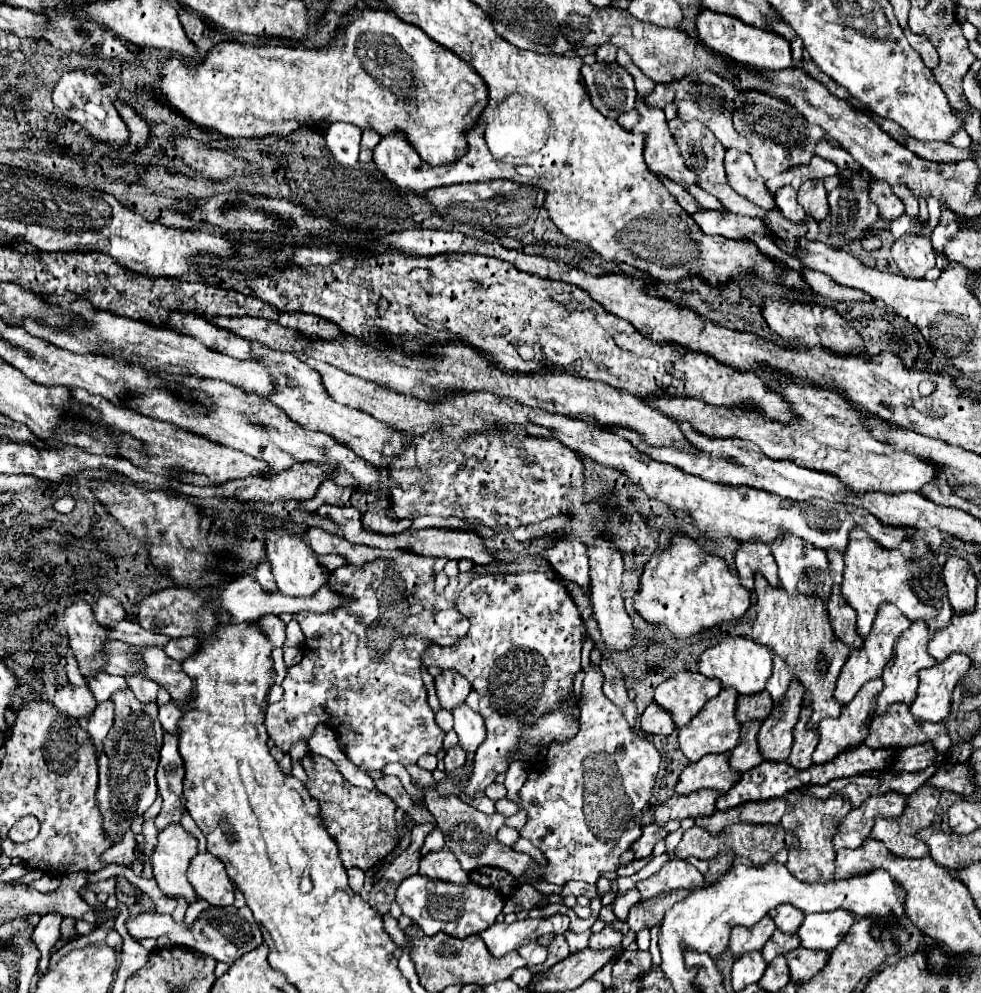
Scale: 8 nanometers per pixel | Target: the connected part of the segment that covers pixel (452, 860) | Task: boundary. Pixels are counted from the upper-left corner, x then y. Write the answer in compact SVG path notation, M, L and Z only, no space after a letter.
M448 847L430 851L428 855L424 855L420 859L420 873L430 879L444 879L444 881L460 883L460 885L470 881L468 875L464 873L464 869L460 867L456 855Z

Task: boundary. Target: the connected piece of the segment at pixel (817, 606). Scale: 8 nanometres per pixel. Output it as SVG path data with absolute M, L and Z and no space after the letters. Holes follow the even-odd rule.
M754 573L754 581L756 619L752 627L752 639L780 655L788 663L788 667L792 667L792 675L806 687L808 693L804 701L814 703L814 713L808 727L816 727L824 717L840 715L842 707L834 699L834 689L850 649L846 643L840 643L840 639L834 635L824 601L810 595L790 595L784 587L772 587L762 573ZM820 655L830 663L824 671L816 669Z

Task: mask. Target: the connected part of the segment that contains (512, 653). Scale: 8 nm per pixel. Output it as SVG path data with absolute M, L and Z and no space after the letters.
M536 571L480 575L462 589L456 599L456 607L470 619L466 637L450 647L426 647L422 653L422 665L460 671L460 675L466 677L480 695L480 715L484 717L488 735L474 755L474 771L468 781L468 793L472 795L482 793L490 783L494 783L496 775L508 769L508 751L512 751L512 743L516 743L516 735L520 735L520 723L524 723L524 719L544 715L548 707L556 707L556 699L560 699L564 691L572 691L574 675L580 669L584 623L568 589Z

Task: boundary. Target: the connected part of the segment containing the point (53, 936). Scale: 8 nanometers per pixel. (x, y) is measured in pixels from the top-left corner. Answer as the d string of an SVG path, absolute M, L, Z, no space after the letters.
M46 913L46 915L42 915L40 923L34 929L32 937L34 937L34 943L36 943L38 951L42 953L40 965L38 965L38 975L42 975L48 969L50 949L60 939L60 923L62 923L62 915L60 913Z

